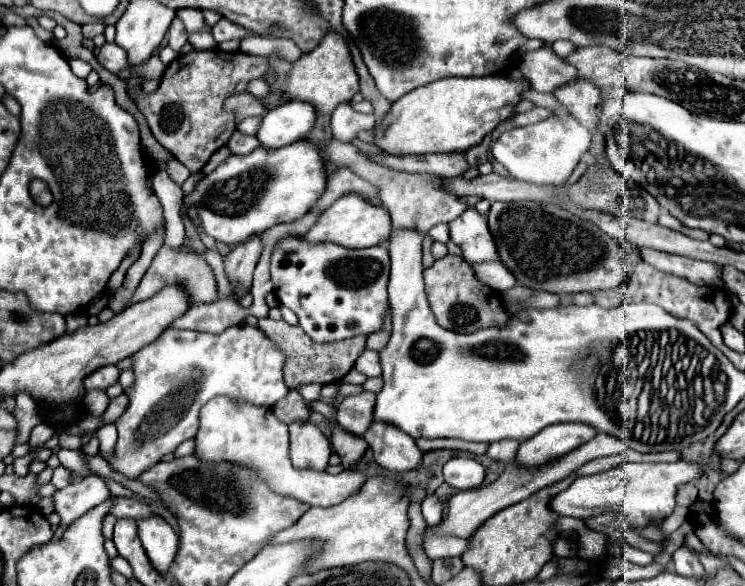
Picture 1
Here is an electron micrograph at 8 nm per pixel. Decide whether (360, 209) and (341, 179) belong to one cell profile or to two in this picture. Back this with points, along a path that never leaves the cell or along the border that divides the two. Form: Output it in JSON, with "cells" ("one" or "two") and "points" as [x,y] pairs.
{"cells":"two","points":[[319,213],[327,210],[340,196],[349,193],[359,194],[367,201],[373,204],[376,203]]}

